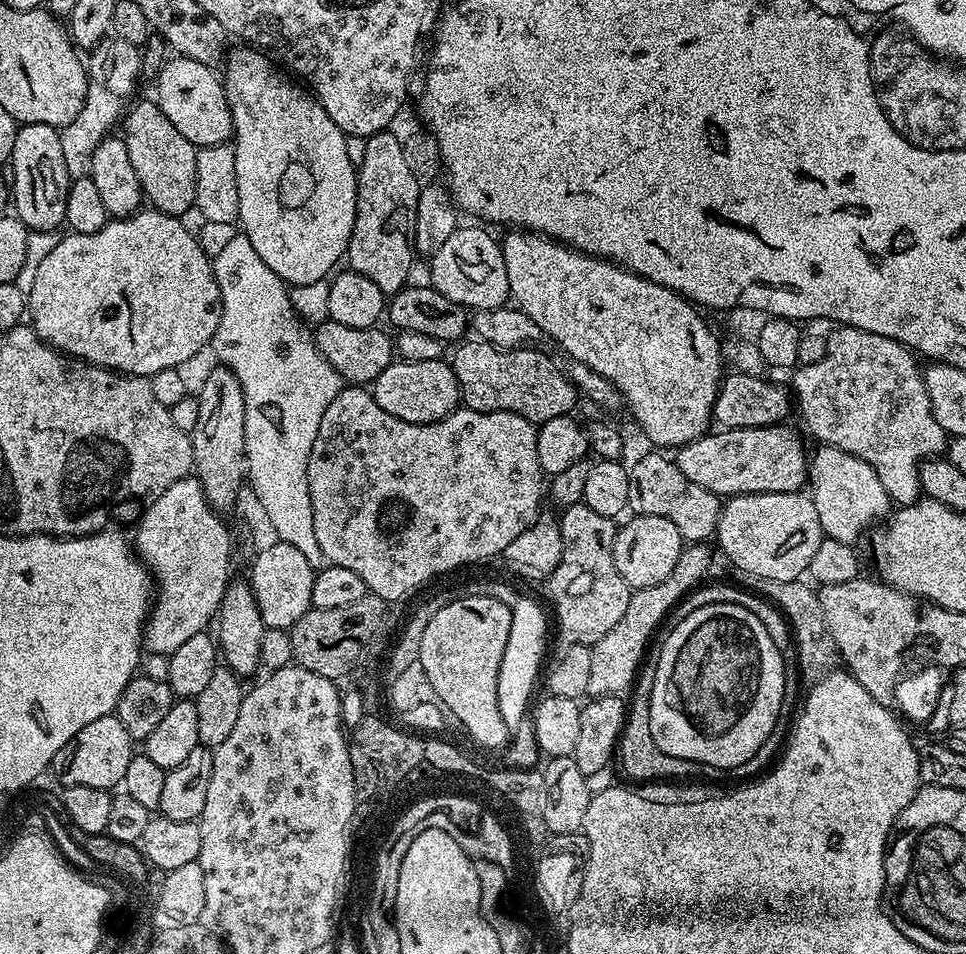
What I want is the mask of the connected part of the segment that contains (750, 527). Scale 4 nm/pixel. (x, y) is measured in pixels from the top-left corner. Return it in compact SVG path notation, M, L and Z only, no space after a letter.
M798 491L731 497L720 509L715 539L720 540L725 558L738 571L788 584L807 573L810 558L826 537L811 495Z

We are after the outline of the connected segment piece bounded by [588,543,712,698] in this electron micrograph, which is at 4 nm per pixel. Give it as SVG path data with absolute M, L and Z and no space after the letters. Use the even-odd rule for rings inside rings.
M707 543L688 544L684 553L678 558L678 566L674 566L666 582L658 582L658 586L646 586L633 591L630 602L626 606L626 614L622 614L618 626L614 626L603 638L598 638L596 644L591 645L590 659L594 663L590 665L589 697L620 696L627 693L636 683L636 674L640 671L640 663L644 661L644 653L649 651L651 644L648 643L651 642L656 627L663 622L664 615L676 603L677 607L707 574L708 567L712 564L708 547Z

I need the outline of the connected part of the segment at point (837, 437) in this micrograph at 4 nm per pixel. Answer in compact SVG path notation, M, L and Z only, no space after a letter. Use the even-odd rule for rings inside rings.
M843 326L835 331L828 336L826 358L822 358L822 362L800 364L791 373L790 388L795 399L796 396L800 399L800 416L820 444L829 444L862 458L862 462L870 462L870 466L874 466L874 474L878 474L878 482L886 486L886 494L893 505L913 504L922 496L921 464L939 457L947 449L950 439L934 418L921 365L916 365L917 357L903 344L882 334Z

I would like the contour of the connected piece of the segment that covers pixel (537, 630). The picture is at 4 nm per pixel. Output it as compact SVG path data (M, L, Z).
M522 592L518 596L518 606L513 606L510 610L510 633L498 672L498 708L502 713L503 722L511 732L529 713L530 698L535 684L538 684L544 664L542 660L546 652L546 636L550 622L549 619L547 622L541 606Z

